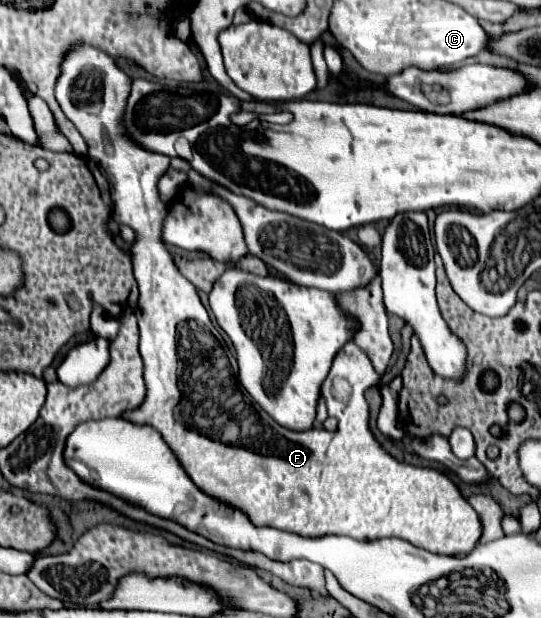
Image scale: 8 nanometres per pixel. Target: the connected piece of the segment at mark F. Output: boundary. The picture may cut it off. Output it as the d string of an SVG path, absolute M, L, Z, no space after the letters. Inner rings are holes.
M79 43L79 47L71 47L71 51L67 53L67 59L63 59L63 71L59 73L59 83L55 83L55 99L57 99L57 103L61 105L65 117L77 127L77 131L79 131L81 137L83 137L83 141L87 143L89 157L99 163L101 171L105 173L105 177L107 177L109 183L111 183L111 199L113 199L113 211L111 211L111 215L113 215L113 219L115 219L117 223L129 225L129 227L135 231L135 241L133 241L133 245L131 245L129 251L131 251L133 275L135 275L135 281L137 281L139 293L141 293L141 295L139 295L139 309L137 309L135 315L137 315L139 331L141 331L139 351L141 351L143 365L145 365L143 377L145 377L147 395L145 395L145 401L143 401L135 411L125 411L125 413L123 413L123 419L127 419L127 421L131 421L131 423L137 423L137 425L151 425L151 427L155 427L155 431L161 433L161 437L165 439L165 443L171 447L171 451L173 451L175 457L179 459L181 467L187 471L189 479L195 481L195 485L197 485L205 495L211 495L213 499L221 499L223 503L241 509L245 515L249 515L249 519L251 519L257 527L275 527L275 529L283 529L283 531L289 531L289 533L299 533L299 535L303 535L303 537L323 537L323 535L327 535L327 533L329 533L329 535L345 535L345 537L353 537L353 539L359 539L359 541L375 541L375 539L383 539L383 537L401 537L401 539L413 543L415 547L421 547L421 549L427 549L427 551L439 553L439 555L441 555L441 553L443 553L443 555L471 553L473 547L475 547L475 543L477 543L477 539L481 537L481 521L479 521L477 513L473 511L473 507L461 497L461 493L459 493L459 489L455 487L455 483L453 483L447 475L443 475L441 471L437 471L437 469L425 469L425 467L413 467L413 465L407 465L407 463L399 463L399 461L393 459L387 451L381 449L381 445L375 441L373 433L369 431L369 407L367 407L367 401L365 401L363 393L365 393L371 385L377 385L379 379L381 379L381 375L375 373L375 369L373 369L371 361L367 359L365 351L361 351L359 347L355 347L355 341L353 341L353 339L347 341L345 347L337 353L337 359L333 361L333 367L331 367L331 371L329 371L329 377L327 377L325 383L321 385L321 395L323 395L323 399L325 399L327 413L329 413L331 417L337 417L337 419L339 419L339 429L333 431L333 433L329 433L329 431L325 431L325 429L307 429L307 431L299 431L299 433L297 433L297 431L291 431L291 429L285 429L285 427L281 427L279 423L275 423L275 421L251 399L251 395L247 395L247 391L243 391L243 387L241 387L241 383L239 383L239 379L237 379L237 361L235 361L233 353L229 351L229 347L225 345L223 333L219 333L219 329L215 329L215 325L213 325L211 319L209 319L207 309L203 307L203 303L201 303L201 299L199 299L199 295L197 295L197 289L193 287L191 281L187 281L187 279L179 273L179 269L177 269L177 265L175 265L175 261L173 261L169 249L165 247L161 227L163 227L163 219L165 219L165 215L167 215L167 205L165 205L165 203L161 201L161 197L159 197L157 181L159 181L161 175L167 171L169 159L167 159L165 155L157 155L157 153L143 151L141 147L135 145L135 141L131 141L131 139L125 135L125 131L123 131L123 127L121 127L121 117L123 117L123 111L125 111L125 101L127 101L127 81L131 81L131 79L115 65L115 61L111 59L111 55L107 55L105 51L99 51L97 47L87 47L85 43ZM335 377L343 377L343 379L349 381L351 393L349 393L349 399L347 399L347 401L339 401L339 399L331 393L331 381L333 381ZM175 421L189 421L189 429L191 429L191 431L189 431L187 427L183 427L183 425L177 425Z

